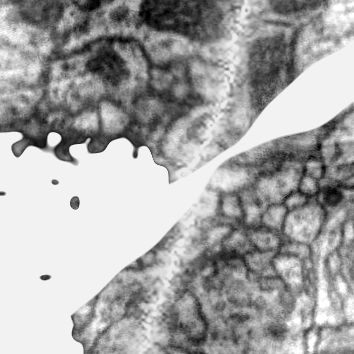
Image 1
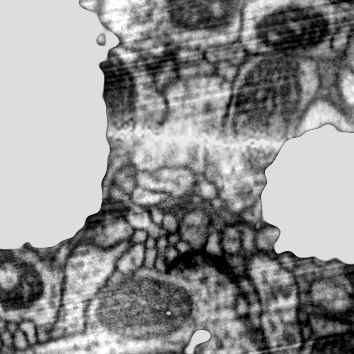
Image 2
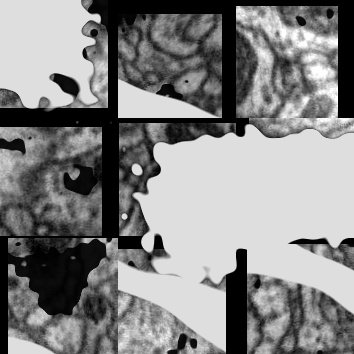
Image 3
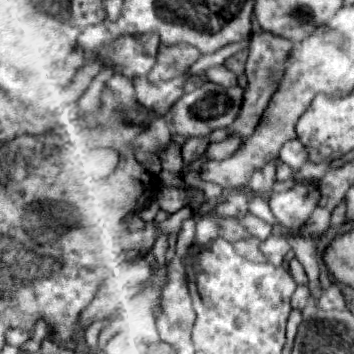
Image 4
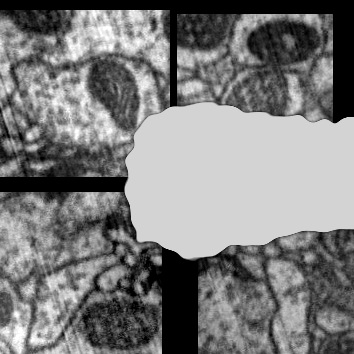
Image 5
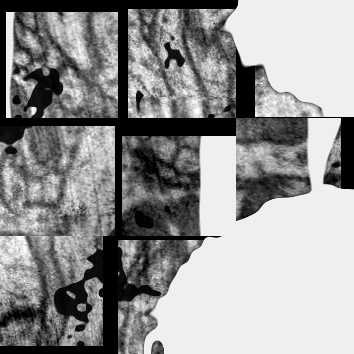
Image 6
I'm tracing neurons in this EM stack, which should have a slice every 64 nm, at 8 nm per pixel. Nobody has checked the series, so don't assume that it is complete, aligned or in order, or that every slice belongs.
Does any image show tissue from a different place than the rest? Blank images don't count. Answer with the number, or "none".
6

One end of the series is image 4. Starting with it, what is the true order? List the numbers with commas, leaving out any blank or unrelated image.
4, 1, 3, 5, 2

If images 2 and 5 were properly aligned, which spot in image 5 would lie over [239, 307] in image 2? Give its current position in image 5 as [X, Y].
[250, 309]

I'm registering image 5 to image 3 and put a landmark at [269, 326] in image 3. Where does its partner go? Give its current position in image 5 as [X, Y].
[289, 298]

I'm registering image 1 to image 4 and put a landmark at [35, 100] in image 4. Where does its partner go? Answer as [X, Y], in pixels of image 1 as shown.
[18, 94]

